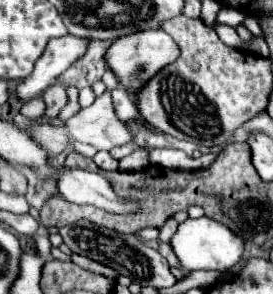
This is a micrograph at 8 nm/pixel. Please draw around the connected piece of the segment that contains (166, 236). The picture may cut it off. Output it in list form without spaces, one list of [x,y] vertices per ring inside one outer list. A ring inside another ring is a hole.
[[[169,218],[169,220],[159,228],[159,240],[161,240],[161,242],[169,242],[171,236],[175,234],[175,230],[177,230],[177,222],[175,222],[173,218]]]

